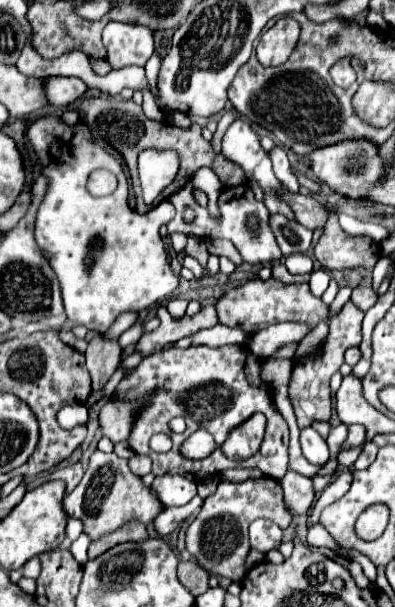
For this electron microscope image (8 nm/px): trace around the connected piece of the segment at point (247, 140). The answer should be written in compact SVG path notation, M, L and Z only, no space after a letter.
M236 119L229 126L222 140L222 155L230 161L236 161L250 179L256 179L266 193L264 205L270 213L284 213L294 219L290 207L282 203L276 193L280 189L280 181L272 171L270 153L260 145L260 135L243 119Z

